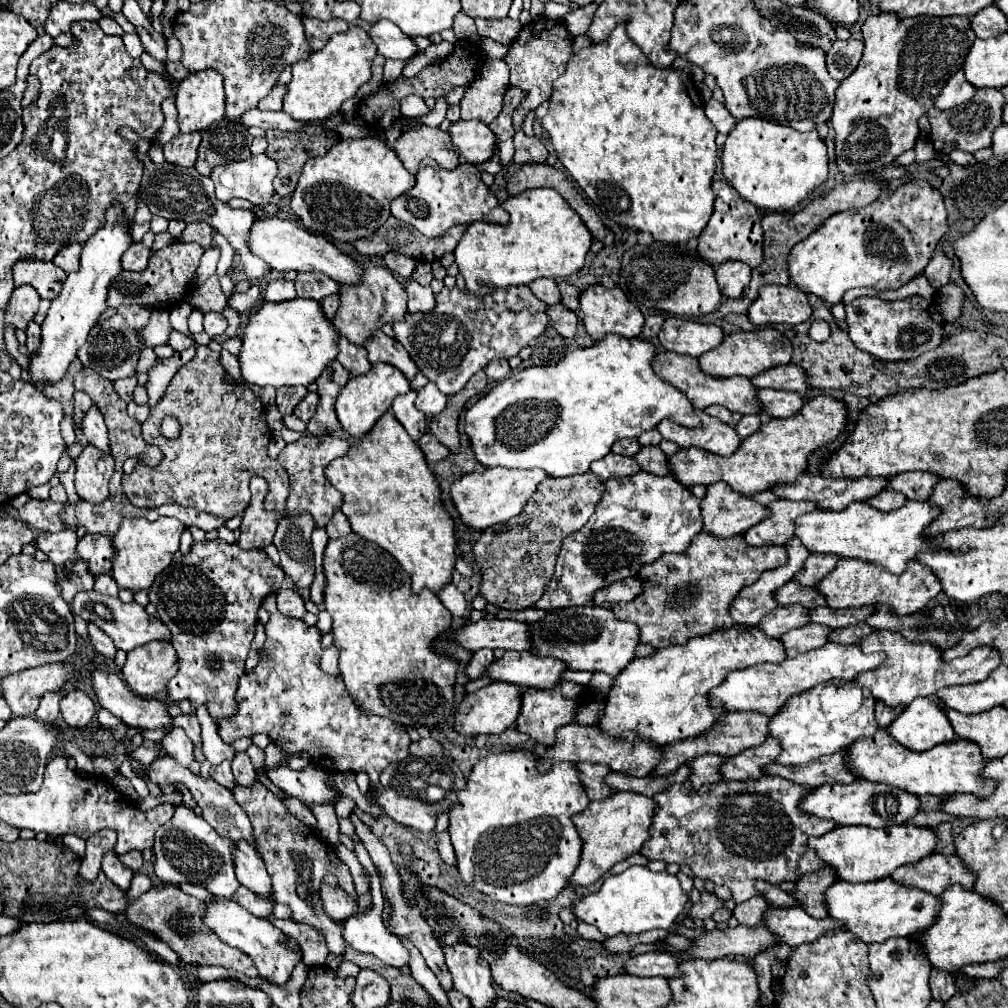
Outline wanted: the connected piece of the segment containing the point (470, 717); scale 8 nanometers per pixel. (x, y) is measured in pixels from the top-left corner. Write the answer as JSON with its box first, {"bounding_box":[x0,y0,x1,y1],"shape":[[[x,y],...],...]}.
{"bounding_box":[454,682,520,736],"shape":[[[492,682],[472,694],[466,694],[460,702],[456,716],[454,716],[454,730],[462,736],[478,736],[478,734],[500,734],[516,722],[520,712],[520,688],[514,684],[500,684]]]}

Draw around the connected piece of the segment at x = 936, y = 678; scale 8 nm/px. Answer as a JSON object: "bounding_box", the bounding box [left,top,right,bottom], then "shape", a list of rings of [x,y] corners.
{"bounding_box":[854,630,1000,708],"shape":[[[878,630],[860,640],[860,650],[864,654],[884,652],[886,660],[880,668],[864,672],[854,678],[856,684],[866,688],[874,700],[882,702],[888,708],[908,706],[918,696],[934,696],[940,688],[956,686],[956,684],[974,684],[984,680],[992,668],[1000,666],[1000,654],[992,648],[976,648],[964,658],[956,658],[952,664],[942,662],[942,652],[930,644],[912,644],[904,640],[900,634],[890,630]]]}

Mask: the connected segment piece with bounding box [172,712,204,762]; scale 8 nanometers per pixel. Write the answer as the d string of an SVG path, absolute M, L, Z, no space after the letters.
M192 712L192 714L188 715L178 715L172 718L173 727L180 727L186 730L186 734L188 734L188 738L194 742L194 758L198 760L198 762L204 762L204 756L202 756L202 750L200 750L200 722L198 722L198 718L196 718L196 714Z

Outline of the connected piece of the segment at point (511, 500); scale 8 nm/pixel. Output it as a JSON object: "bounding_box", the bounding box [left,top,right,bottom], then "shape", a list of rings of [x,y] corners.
{"bounding_box":[450,468,546,530],"shape":[[[484,468],[482,472],[470,472],[462,478],[458,478],[450,486],[450,498],[462,518],[462,522],[468,528],[474,530],[486,530],[488,526],[506,522],[514,516],[518,516],[528,502],[528,498],[534,494],[536,486],[546,478],[544,470],[508,470],[508,468]]]}

